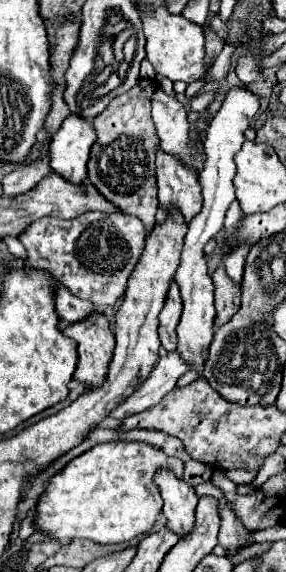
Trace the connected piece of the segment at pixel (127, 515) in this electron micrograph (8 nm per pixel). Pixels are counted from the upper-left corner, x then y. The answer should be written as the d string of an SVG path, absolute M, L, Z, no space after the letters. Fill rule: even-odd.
M145 442L97 444L51 478L47 490L39 496L35 524L61 542L85 538L99 544L117 544L147 534L163 508L159 488L153 482L159 470L181 476L183 462Z

